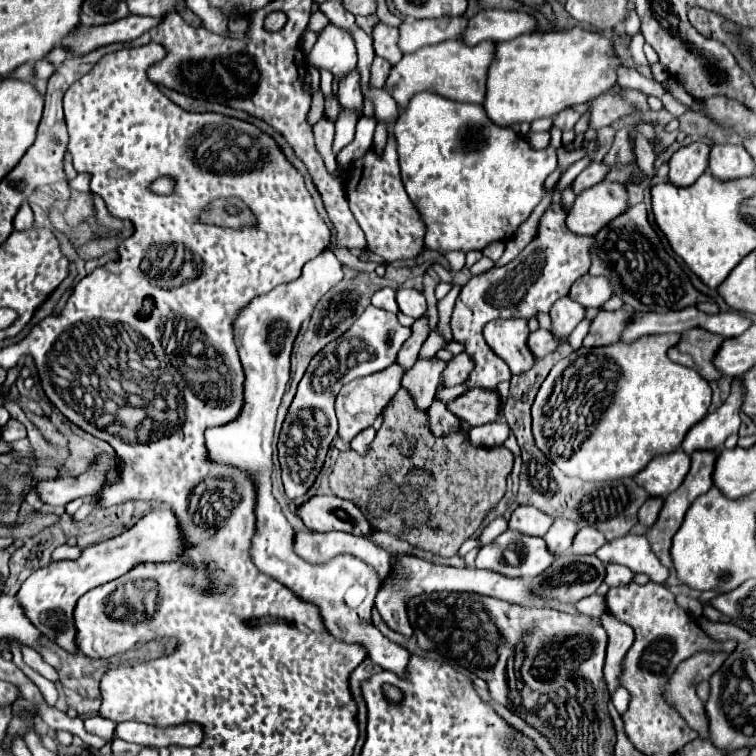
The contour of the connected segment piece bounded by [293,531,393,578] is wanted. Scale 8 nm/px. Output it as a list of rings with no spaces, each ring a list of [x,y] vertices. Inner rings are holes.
[[[313,531],[295,532],[293,540],[295,554],[299,554],[303,560],[321,564],[327,562],[327,558],[333,558],[337,554],[357,554],[357,558],[369,562],[379,574],[379,578],[385,578],[389,572],[389,558],[381,546],[369,542],[365,537],[353,536],[345,532],[318,533]]]

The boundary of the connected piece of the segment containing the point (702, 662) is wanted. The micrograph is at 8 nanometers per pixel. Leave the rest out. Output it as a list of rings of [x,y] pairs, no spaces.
[[[697,652],[677,666],[669,686],[665,686],[665,694],[673,698],[673,706],[681,710],[681,716],[699,734],[699,738],[709,738],[709,720],[705,714],[705,704],[697,698],[695,688],[699,682],[709,680],[727,656],[727,652]]]

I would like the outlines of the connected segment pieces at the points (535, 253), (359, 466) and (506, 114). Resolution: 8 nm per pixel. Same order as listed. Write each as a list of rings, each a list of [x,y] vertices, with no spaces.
[[[561,202],[557,204],[551,204],[545,214],[541,216],[539,220],[539,232],[537,236],[531,240],[531,244],[527,244],[519,256],[505,264],[505,266],[493,266],[491,270],[479,274],[479,276],[473,276],[463,288],[461,288],[461,294],[455,302],[455,310],[453,310],[453,316],[451,316],[451,332],[453,332],[453,340],[465,344],[465,352],[475,360],[475,370],[473,370],[473,376],[469,376],[469,380],[465,382],[469,388],[489,388],[489,390],[495,390],[495,386],[501,382],[501,380],[511,380],[511,374],[509,374],[509,366],[505,366],[505,362],[487,346],[487,342],[483,340],[483,326],[491,320],[497,320],[497,318],[535,318],[539,312],[549,312],[553,302],[567,296],[569,294],[569,288],[571,284],[581,278],[583,274],[589,272],[589,266],[591,266],[591,246],[595,242],[593,236],[579,236],[579,234],[573,234],[567,224],[565,224],[565,218],[567,218],[567,210],[563,208]]]
[[[401,388],[383,412],[383,424],[377,430],[375,440],[369,444],[367,454],[341,452],[335,468],[329,476],[331,490],[337,496],[359,496],[359,508],[381,532],[403,536],[409,544],[421,546],[439,556],[455,556],[459,546],[473,536],[485,516],[497,506],[505,494],[505,478],[513,468],[513,454],[505,446],[481,448],[473,446],[467,438],[467,424],[461,424],[447,436],[433,436],[429,430],[427,412],[417,410],[411,394]]]
[[[573,26],[563,32],[525,34],[497,44],[483,106],[487,116],[499,126],[553,118],[569,106],[585,104],[611,90],[617,82],[617,66],[619,58],[613,52],[611,40],[599,32]]]

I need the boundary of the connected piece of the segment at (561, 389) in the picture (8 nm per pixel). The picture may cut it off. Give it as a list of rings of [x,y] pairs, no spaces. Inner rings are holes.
[[[649,334],[637,342],[617,342],[601,348],[579,348],[553,366],[539,388],[533,404],[533,436],[543,454],[547,454],[567,476],[601,482],[635,476],[651,458],[675,452],[685,434],[705,418],[711,404],[709,384],[693,370],[669,360],[669,348],[677,346],[681,334]]]

